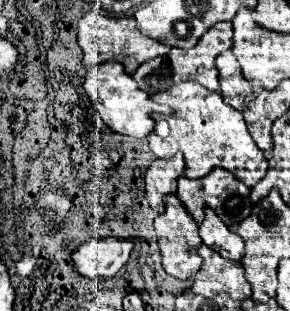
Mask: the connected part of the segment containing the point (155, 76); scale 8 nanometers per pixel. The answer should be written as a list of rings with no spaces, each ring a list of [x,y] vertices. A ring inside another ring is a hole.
[[[223,21],[221,25],[213,25],[213,29],[209,29],[209,33],[205,33],[205,37],[201,37],[201,41],[191,47],[191,49],[171,49],[171,53],[167,53],[165,57],[155,57],[153,61],[143,63],[133,79],[139,83],[139,87],[153,95],[157,91],[163,91],[171,85],[177,85],[181,81],[197,81],[203,87],[217,91],[219,89],[219,73],[215,67],[215,57],[227,49],[231,49],[233,45],[233,27],[229,21]]]

